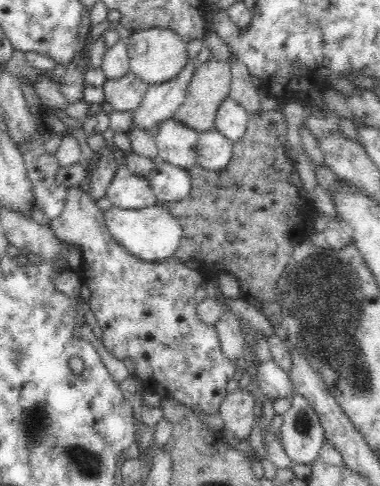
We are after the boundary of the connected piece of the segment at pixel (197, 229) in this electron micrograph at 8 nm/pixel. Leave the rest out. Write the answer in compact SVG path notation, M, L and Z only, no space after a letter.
M258 111L254 114L249 114L247 122L247 129L244 136L237 140L233 144L233 158L230 160L230 164L226 166L225 170L212 171L202 168L202 166L192 166L188 169L191 176L191 191L186 198L179 200L178 202L165 203L166 208L179 220L179 223L183 228L183 237L179 246L179 249L173 254L174 258L182 261L186 266L191 269L196 269L203 276L204 280L217 280L218 273L232 273L236 279L238 279L239 287L241 288L241 298L245 300L249 305L261 310L266 316L272 316L272 310L270 306L276 306L277 301L277 282L288 266L290 257L298 241L303 240L305 237L304 229L308 216L312 216L312 212L316 210L313 200L309 197L309 194L304 188L302 179L298 174L295 161L287 156L287 122L283 111Z

